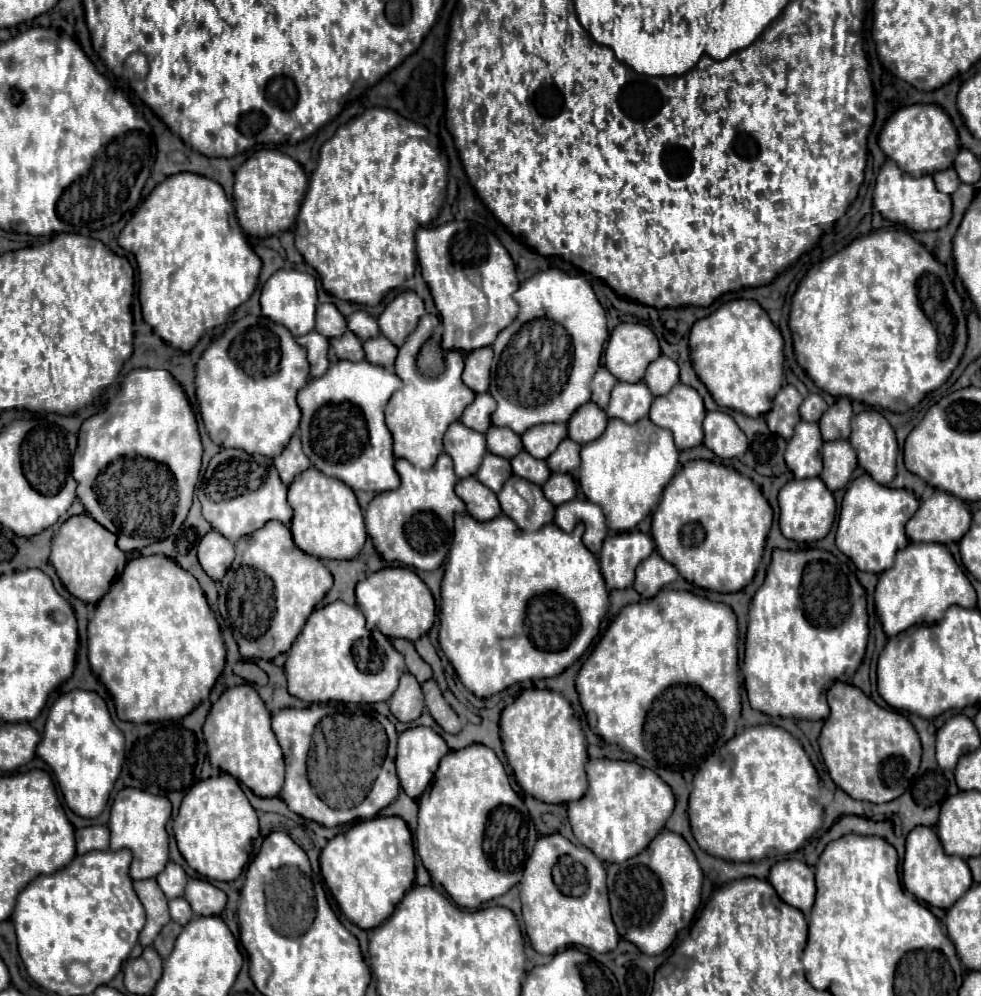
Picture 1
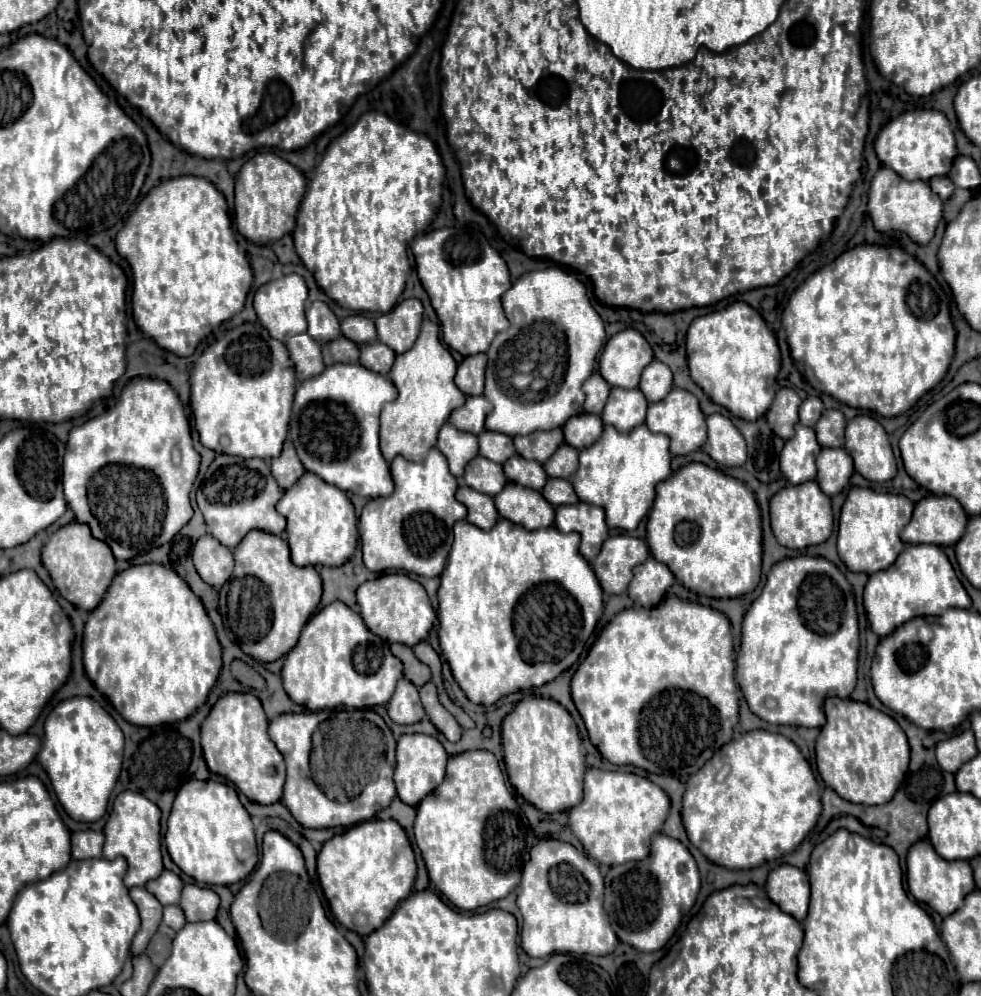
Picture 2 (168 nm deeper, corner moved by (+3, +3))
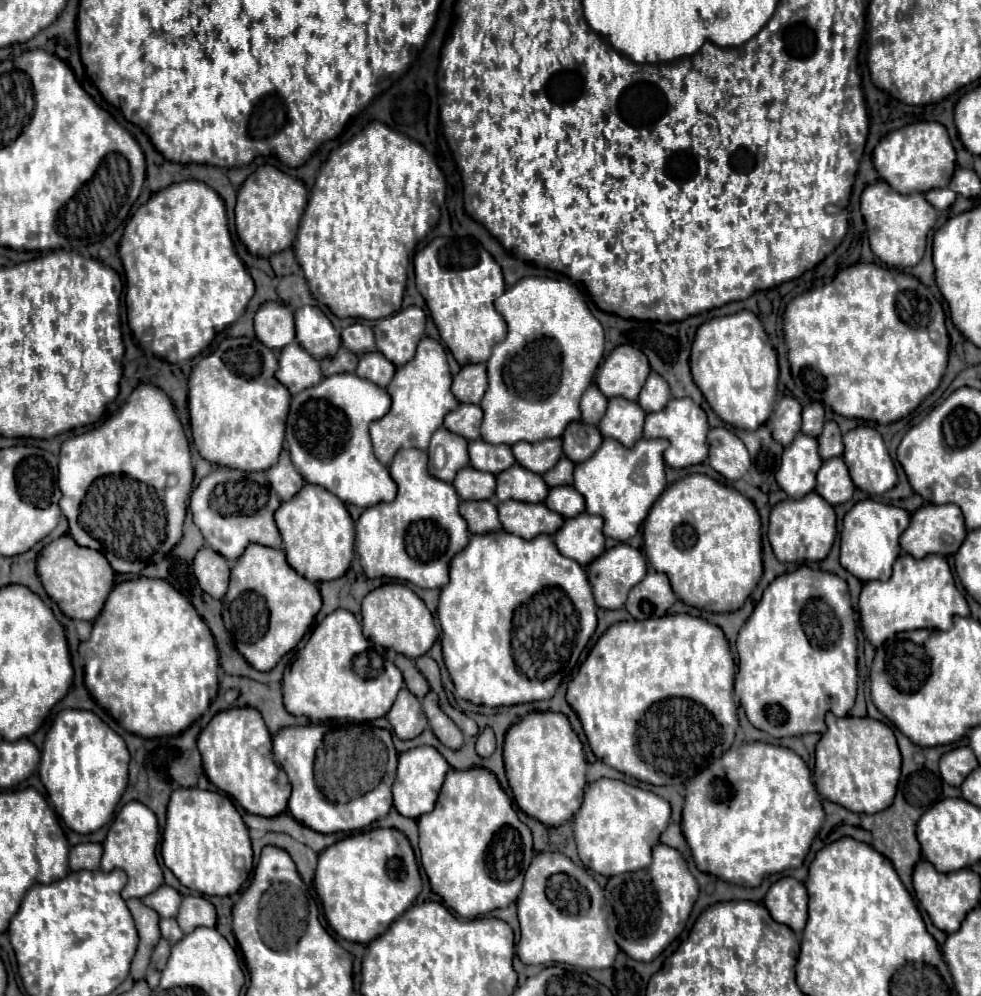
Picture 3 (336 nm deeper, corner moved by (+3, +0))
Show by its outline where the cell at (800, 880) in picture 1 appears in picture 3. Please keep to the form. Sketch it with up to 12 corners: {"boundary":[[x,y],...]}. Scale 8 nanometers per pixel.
{"boundary":[[780,878],[768,890],[770,916],[802,934],[808,892],[796,878]]}

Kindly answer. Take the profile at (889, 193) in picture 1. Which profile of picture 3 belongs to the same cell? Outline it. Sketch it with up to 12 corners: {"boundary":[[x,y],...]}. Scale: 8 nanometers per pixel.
{"boundary":[[878,180],[860,198],[870,250],[916,266],[936,210]]}

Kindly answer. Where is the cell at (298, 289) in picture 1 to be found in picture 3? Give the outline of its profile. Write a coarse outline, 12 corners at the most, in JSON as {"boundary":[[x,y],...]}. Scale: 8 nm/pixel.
{"boundary":[[280,302],[254,316],[256,338],[280,350],[296,338],[294,316]]}

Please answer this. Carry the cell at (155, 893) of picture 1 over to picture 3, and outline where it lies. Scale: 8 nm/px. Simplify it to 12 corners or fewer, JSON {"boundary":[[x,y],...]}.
{"boundary":[[132,898],[126,902],[140,944],[130,976],[142,980],[160,940],[160,916]]}

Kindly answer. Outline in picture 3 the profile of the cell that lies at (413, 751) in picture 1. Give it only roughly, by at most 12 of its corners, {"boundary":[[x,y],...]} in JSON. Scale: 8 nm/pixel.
{"boundary":[[432,746],[402,752],[394,808],[420,818],[450,770]]}

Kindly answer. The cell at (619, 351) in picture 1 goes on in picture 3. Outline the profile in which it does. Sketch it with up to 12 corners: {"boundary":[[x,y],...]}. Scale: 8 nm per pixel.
{"boundary":[[624,344],[598,368],[606,398],[636,400],[650,364]]}

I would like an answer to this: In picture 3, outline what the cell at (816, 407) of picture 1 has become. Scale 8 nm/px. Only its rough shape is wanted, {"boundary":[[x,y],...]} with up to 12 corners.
{"boundary":[[812,402],[802,412],[802,432],[818,438],[824,406]]}

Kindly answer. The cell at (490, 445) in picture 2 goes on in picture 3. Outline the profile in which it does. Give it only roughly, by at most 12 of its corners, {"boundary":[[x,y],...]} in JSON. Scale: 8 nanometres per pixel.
{"boundary":[[468,442],[472,468],[500,474],[516,462],[510,446]]}

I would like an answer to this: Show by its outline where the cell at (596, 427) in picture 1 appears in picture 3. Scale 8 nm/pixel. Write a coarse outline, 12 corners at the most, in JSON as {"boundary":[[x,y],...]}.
{"boundary":[[572,422],[564,436],[564,454],[584,462],[602,444],[596,426]]}

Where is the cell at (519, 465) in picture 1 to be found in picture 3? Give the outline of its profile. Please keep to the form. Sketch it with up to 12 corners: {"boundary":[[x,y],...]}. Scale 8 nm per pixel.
{"boundary":[[514,464],[496,476],[498,502],[544,502],[540,474]]}

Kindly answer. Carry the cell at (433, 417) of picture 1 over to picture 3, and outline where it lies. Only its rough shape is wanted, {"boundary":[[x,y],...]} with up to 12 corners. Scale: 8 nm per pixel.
{"boundary":[[422,338],[386,388],[390,412],[370,426],[384,466],[428,448],[458,408],[444,348]]}

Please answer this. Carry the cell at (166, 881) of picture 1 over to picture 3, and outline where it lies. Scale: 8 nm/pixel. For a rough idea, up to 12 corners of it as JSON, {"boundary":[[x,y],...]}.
{"boundary":[[160,886],[142,898],[160,918],[178,914],[180,896],[174,888]]}

